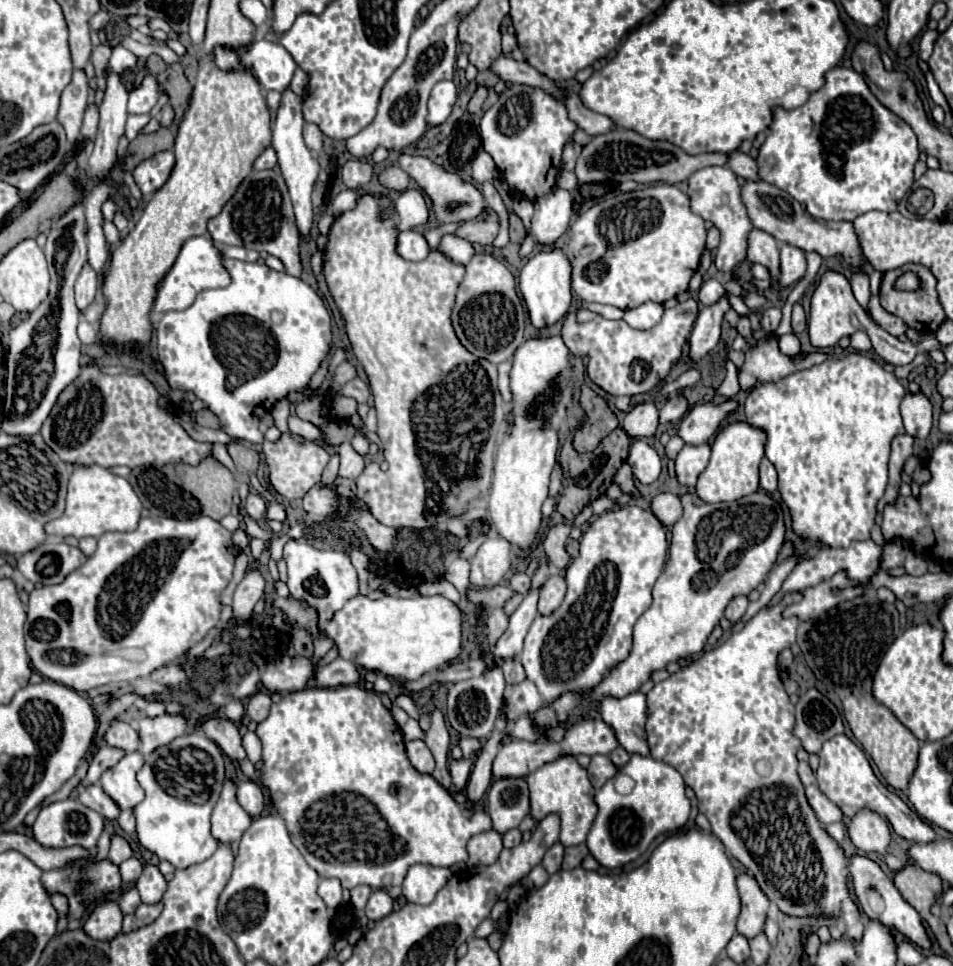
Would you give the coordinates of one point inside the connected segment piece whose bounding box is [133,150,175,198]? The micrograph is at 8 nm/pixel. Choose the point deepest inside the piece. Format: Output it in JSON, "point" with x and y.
{"point":[150,175]}

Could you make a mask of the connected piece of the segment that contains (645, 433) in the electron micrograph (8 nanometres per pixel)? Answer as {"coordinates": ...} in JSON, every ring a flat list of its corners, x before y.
{"coordinates":[[643,402,631,408,623,420,623,430,631,438,649,438,659,426,659,410,653,402]]}

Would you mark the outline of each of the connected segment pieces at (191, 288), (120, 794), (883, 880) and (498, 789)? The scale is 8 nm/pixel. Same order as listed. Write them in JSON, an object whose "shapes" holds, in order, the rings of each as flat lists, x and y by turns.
{"shapes":[[[207,236,189,238,181,246,175,264,167,270,167,274,157,284,157,296,155,296,155,302,153,302,153,312,185,310,185,308,189,308,195,302,199,292,209,290,209,288,227,286,227,282,231,282,231,280,227,278,227,270,223,270,219,250,211,242,211,238,207,238]],[[131,752,115,766,107,768,99,778,103,792,113,798,121,810,135,808,143,800,143,790,135,778,139,766,143,766,143,758,137,752]],[[853,856,849,862,849,874,853,878,853,886,855,886,855,894,857,894,857,902,861,906,861,912,867,918,879,920,885,926,897,928,903,936,907,936,911,942,919,944,921,948,931,946,931,940,923,928,923,922,921,922,917,910,911,904,903,902,903,896,899,894,899,890,895,890,893,880,875,862,871,862,869,858,863,858,863,856]],[[525,778,495,780,487,792,487,812,499,834,517,828,529,814,529,790]]]}

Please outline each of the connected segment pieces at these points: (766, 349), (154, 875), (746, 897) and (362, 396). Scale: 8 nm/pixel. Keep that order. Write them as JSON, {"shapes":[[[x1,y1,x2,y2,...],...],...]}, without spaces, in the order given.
{"shapes":[[[777,338,761,340,753,350,745,352,745,364,739,370,741,390,749,390,755,382,777,382,793,374,797,366,789,356,779,352]],[[145,866,141,878,135,882,143,904,157,904,163,900,167,882,157,866]],[[741,874,737,878,737,888,741,896,741,914,737,922,737,932,743,934,747,940,751,940,763,930,769,902,763,890,759,890,759,884,755,882,755,878,747,874]],[[355,378,355,380,351,382,351,386,345,386,345,388,343,388,343,394,355,398,359,404,369,402,369,398,371,398,371,390,369,390,369,386,367,386,361,378]]]}

